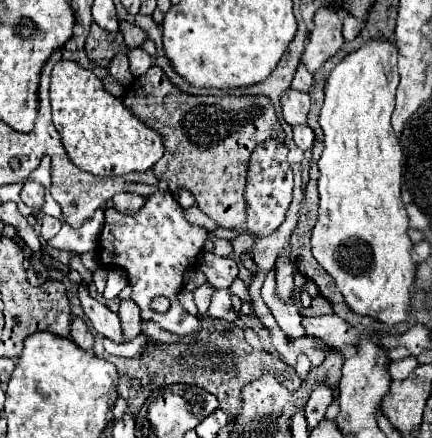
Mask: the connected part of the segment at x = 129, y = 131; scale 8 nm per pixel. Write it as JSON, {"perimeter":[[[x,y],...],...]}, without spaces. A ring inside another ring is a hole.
{"perimeter":[[[62,59],[54,65],[50,103],[54,127],[60,131],[62,145],[72,163],[82,171],[98,177],[148,171],[164,153],[160,133],[146,127],[146,123],[132,115],[118,97],[104,89],[102,81],[90,69],[80,67],[76,61]]]}

